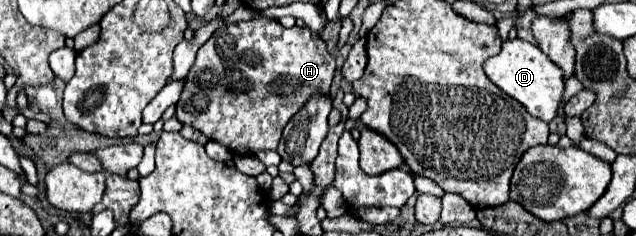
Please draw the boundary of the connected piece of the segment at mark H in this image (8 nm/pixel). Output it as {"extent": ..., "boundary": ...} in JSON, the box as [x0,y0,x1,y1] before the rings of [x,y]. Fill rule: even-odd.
{"extent":[176,17,336,155],"boundary":[[[254,17],[250,21],[222,23],[212,37],[198,49],[196,63],[192,65],[180,101],[176,103],[176,119],[182,125],[192,125],[206,139],[218,141],[234,155],[252,155],[264,149],[276,149],[286,123],[316,95],[328,95],[336,61],[328,53],[326,43],[308,27],[284,29],[278,21]]]}

